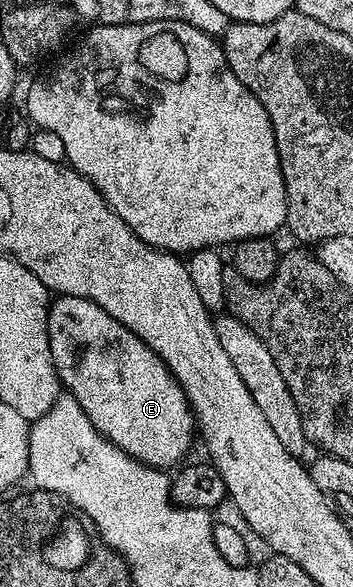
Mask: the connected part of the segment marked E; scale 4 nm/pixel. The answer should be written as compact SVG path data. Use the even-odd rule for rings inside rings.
M59 295L49 303L47 332L61 387L80 402L80 410L88 414L92 426L96 426L104 439L111 440L120 450L150 468L170 470L187 459L186 451L196 440L196 421L190 403L168 366L140 338L136 338L132 330L116 322L112 314L100 310L100 306L88 298Z

